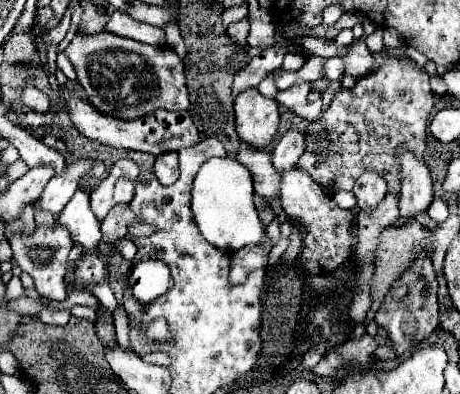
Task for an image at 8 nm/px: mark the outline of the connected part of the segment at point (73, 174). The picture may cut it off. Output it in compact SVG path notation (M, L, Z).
M86 158L78 160L74 164L68 164L60 176L54 176L46 184L46 188L44 188L42 196L38 198L38 202L34 204L34 208L46 210L46 212L58 216L64 210L64 206L70 202L70 198L74 196L78 182L84 174L88 174L88 160Z

